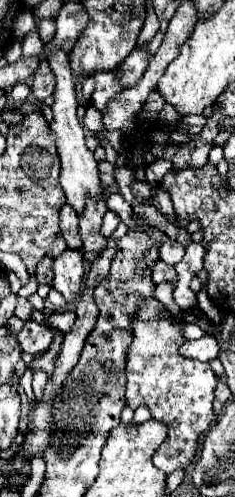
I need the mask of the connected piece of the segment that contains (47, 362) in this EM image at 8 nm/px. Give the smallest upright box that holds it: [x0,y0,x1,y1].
[29,331,64,373]

